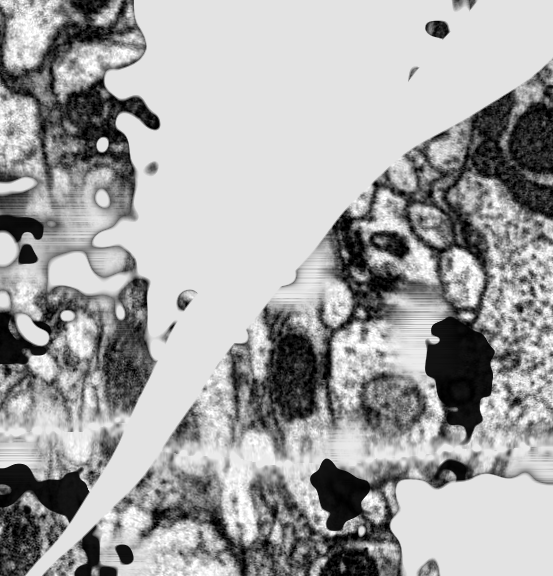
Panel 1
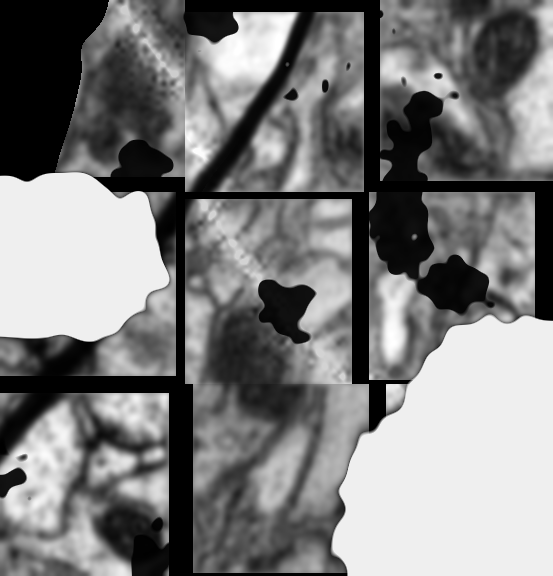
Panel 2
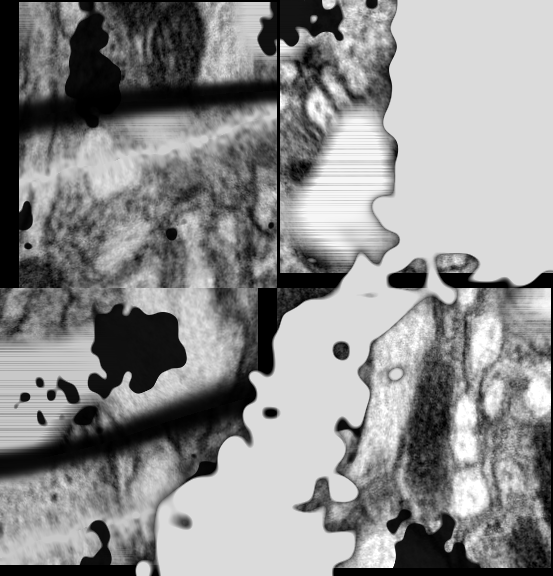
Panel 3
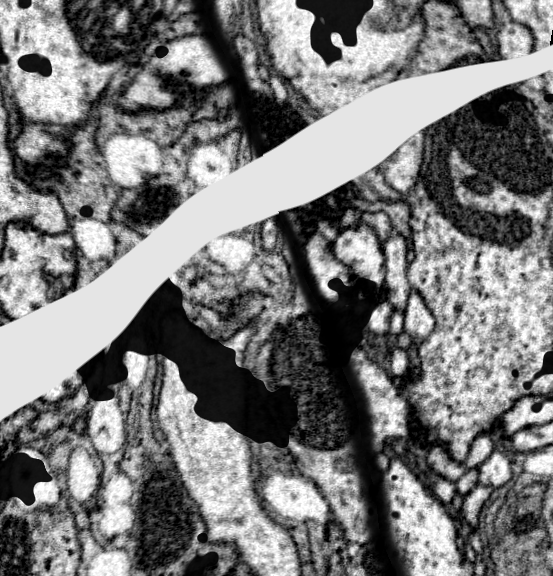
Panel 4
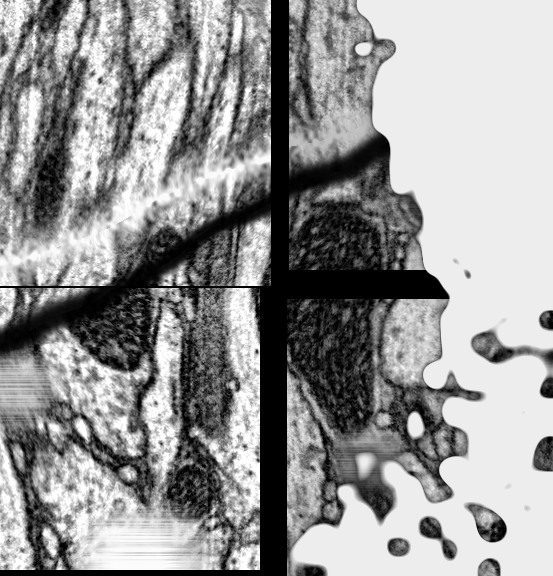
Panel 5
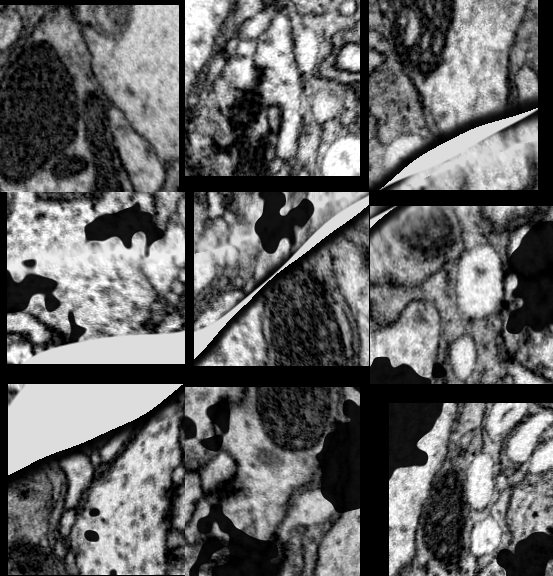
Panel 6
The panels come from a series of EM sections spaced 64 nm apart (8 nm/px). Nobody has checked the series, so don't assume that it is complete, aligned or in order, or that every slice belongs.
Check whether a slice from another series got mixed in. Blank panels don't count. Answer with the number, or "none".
5

